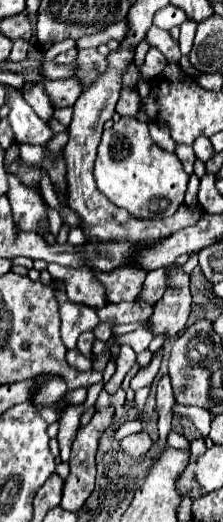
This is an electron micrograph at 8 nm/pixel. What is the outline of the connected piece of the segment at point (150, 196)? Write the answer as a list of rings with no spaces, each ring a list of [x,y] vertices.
[[[120,118],[112,128],[104,130],[94,166],[98,190],[116,206],[128,210],[136,218],[166,218],[182,204],[188,174],[176,154],[162,150],[150,142],[148,126],[136,118]]]

